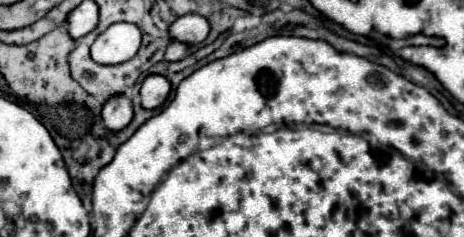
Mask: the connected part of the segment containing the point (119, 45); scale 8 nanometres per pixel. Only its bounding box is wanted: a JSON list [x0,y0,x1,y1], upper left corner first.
[91,23,141,65]

